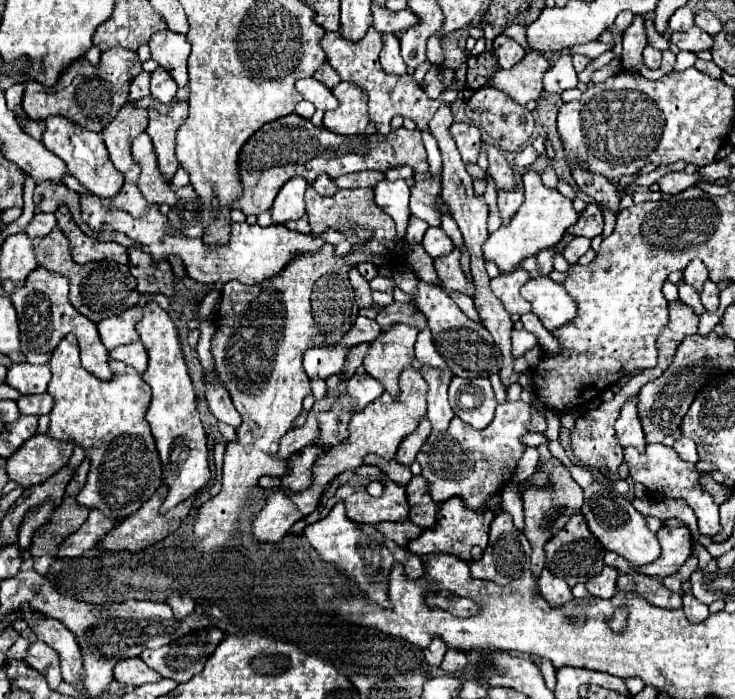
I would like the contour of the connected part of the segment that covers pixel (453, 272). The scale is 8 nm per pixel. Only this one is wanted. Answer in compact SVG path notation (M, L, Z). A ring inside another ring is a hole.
M457 249L453 253L449 253L447 257L435 259L435 269L437 269L439 279L447 291L459 291L459 293L465 293L469 297L475 295L475 293L471 293L473 283L467 281L467 277L463 277Z

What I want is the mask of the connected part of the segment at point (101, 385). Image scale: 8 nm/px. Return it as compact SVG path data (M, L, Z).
M67 335L59 347L55 349L49 367L51 367L51 381L49 381L49 395L55 399L55 407L49 413L51 423L49 423L49 435L59 441L69 441L73 445L83 447L85 457L91 463L89 477L77 495L77 503L87 507L87 509L99 509L101 513L107 513L115 523L121 523L129 515L137 513L137 509L151 499L155 489L161 485L161 461L155 449L155 439L149 431L149 425L145 421L147 407L151 403L151 389L145 385L141 375L115 359L109 361L111 369L115 371L111 381L101 381L95 375L91 375L87 369L83 369L79 361L79 345L73 335Z

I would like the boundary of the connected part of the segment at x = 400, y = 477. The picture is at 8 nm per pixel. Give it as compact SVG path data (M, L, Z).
M367 455L365 457L365 463L367 465L375 465L375 467L379 467L391 481L395 481L397 485L407 485L409 481L411 481L411 471L409 471L409 467L405 467L405 465L399 465L399 461L383 461L383 457L379 459L377 455Z

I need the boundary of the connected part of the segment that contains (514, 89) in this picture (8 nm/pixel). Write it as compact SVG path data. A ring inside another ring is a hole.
M529 51L525 59L511 67L511 69L499 69L489 85L505 91L509 97L513 97L519 105L525 105L531 99L537 99L543 91L543 75L553 67L553 61L545 59L545 55L537 51Z

